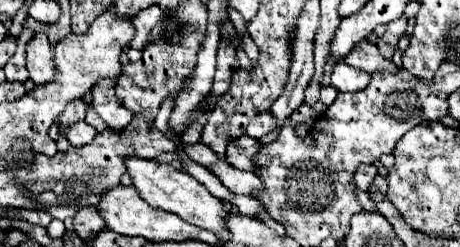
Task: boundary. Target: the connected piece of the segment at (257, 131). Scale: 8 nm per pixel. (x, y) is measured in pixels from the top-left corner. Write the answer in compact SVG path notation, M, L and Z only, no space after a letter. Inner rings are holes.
M265 111L265 113L257 115L257 119L251 119L251 123L247 125L247 135L253 139L261 139L273 127L275 127L275 117L269 111Z

